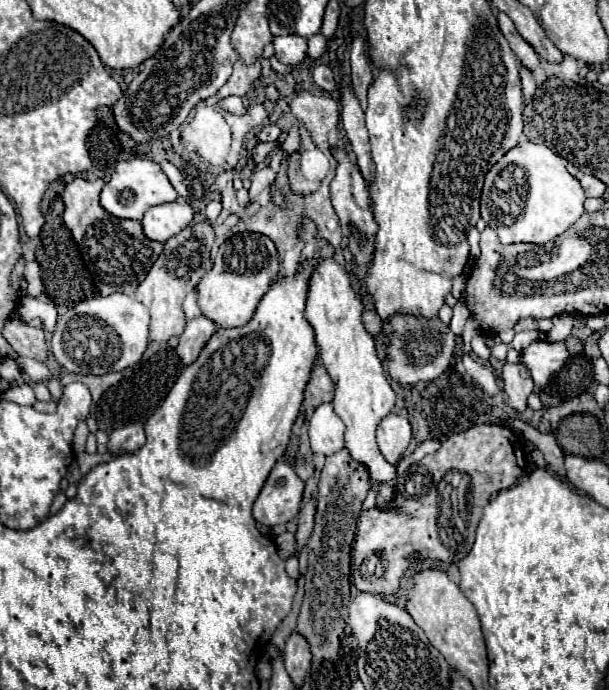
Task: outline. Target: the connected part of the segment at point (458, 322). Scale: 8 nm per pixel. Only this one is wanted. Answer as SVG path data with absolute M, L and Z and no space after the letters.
M459 301L459 303L453 307L453 319L451 319L451 331L453 331L457 337L461 337L463 325L465 325L467 319L469 319L469 309L467 309L467 305L465 305L463 301Z

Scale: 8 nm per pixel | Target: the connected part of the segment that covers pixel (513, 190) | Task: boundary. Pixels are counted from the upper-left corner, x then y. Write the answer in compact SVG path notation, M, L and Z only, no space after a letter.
M523 141L487 171L481 193L481 217L499 235L503 245L545 245L585 213L583 201L585 193L579 181L565 169L565 159L545 145Z

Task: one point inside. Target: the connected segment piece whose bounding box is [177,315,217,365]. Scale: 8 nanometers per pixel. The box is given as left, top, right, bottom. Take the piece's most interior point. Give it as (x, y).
(199, 330)

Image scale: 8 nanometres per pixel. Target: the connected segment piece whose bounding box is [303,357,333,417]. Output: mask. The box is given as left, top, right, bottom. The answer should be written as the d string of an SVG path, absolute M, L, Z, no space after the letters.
M317 357L315 363L313 363L311 379L309 379L307 389L305 389L305 399L303 399L305 415L311 417L311 413L315 411L317 405L329 403L331 399L333 399L333 381L331 381L327 369L323 367L323 363Z

